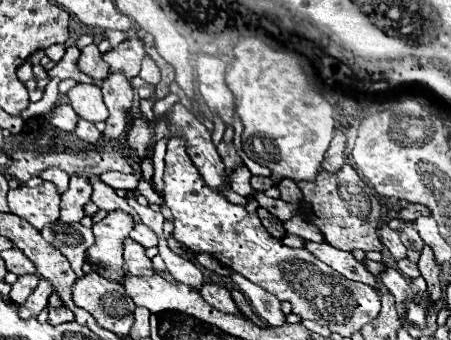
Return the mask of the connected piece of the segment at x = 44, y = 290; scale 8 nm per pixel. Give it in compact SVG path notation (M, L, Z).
M40 277L40 283L38 287L34 289L34 293L28 297L28 301L20 307L20 317L22 319L30 319L30 317L36 317L46 305L48 305L48 297L56 293L56 289L52 287L52 283L48 283L48 279L42 279Z

